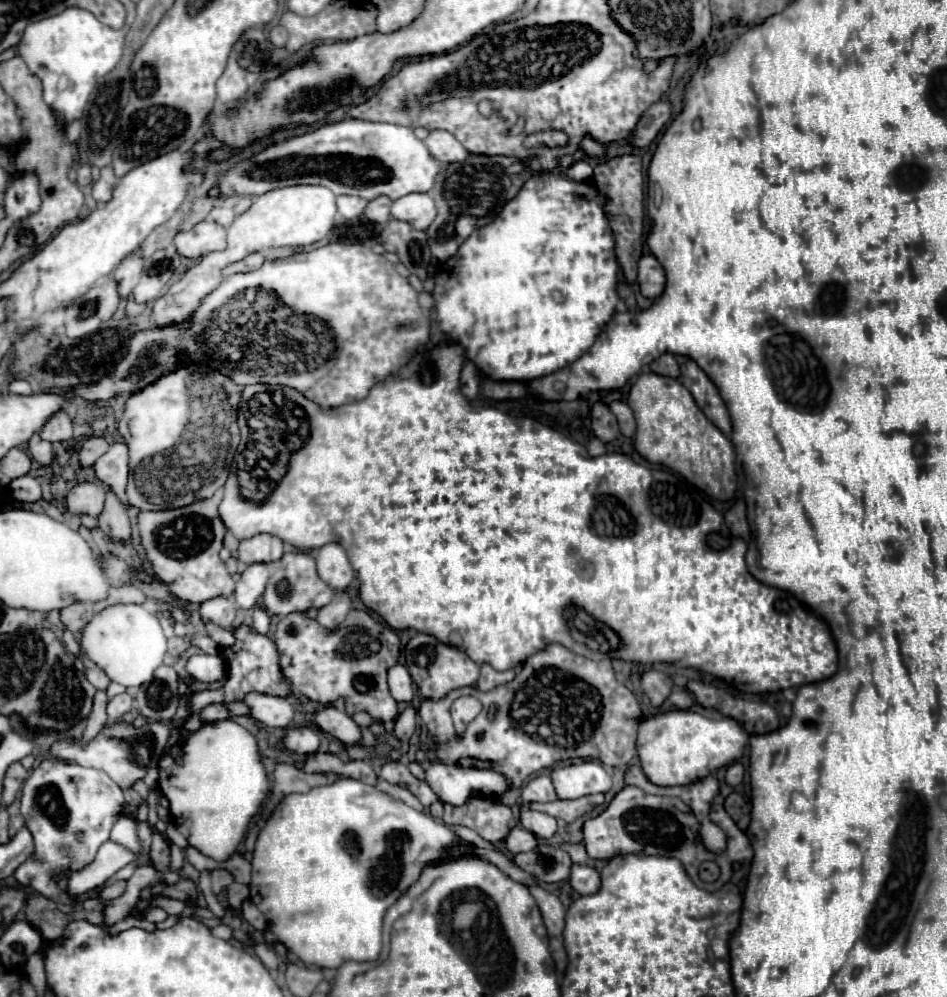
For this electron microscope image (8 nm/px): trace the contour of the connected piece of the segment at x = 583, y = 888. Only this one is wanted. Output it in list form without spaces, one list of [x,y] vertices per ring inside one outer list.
[[[573,864],[571,876],[569,876],[569,886],[577,894],[595,894],[595,890],[599,890],[599,872],[591,866]]]

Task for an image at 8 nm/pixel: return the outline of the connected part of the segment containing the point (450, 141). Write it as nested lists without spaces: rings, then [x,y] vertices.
[[[447,130],[429,132],[425,144],[441,162],[463,162],[469,156],[469,150]]]

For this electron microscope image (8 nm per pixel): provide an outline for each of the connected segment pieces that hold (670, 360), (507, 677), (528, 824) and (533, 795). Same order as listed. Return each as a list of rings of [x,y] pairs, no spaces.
[[[663,354],[661,358],[657,358],[655,362],[649,364],[651,372],[659,374],[659,376],[667,376],[667,378],[679,378],[679,364],[675,360],[675,356],[671,354]]]
[[[483,664],[481,666],[481,676],[477,680],[477,688],[483,690],[483,692],[487,692],[487,690],[493,690],[495,686],[501,686],[501,684],[511,682],[511,678],[515,678],[515,672],[513,670],[497,672],[489,664]]]
[[[533,810],[521,812],[521,826],[539,840],[547,840],[557,832],[557,822],[553,816],[543,812],[533,812]]]
[[[539,774],[537,778],[529,780],[527,786],[521,790],[523,802],[551,802],[557,800],[557,794],[553,790],[551,778],[547,774]]]

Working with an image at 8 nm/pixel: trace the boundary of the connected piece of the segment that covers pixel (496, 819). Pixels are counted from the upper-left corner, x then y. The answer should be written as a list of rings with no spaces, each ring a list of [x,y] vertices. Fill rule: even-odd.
[[[471,798],[471,802],[465,802],[463,806],[445,804],[443,822],[465,824],[491,844],[505,840],[507,832],[515,826],[511,808],[495,798]]]

